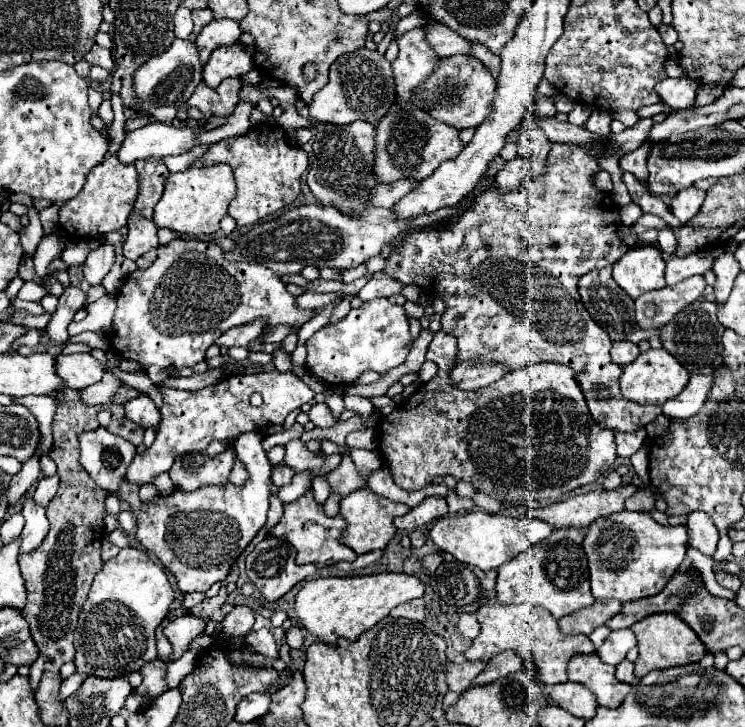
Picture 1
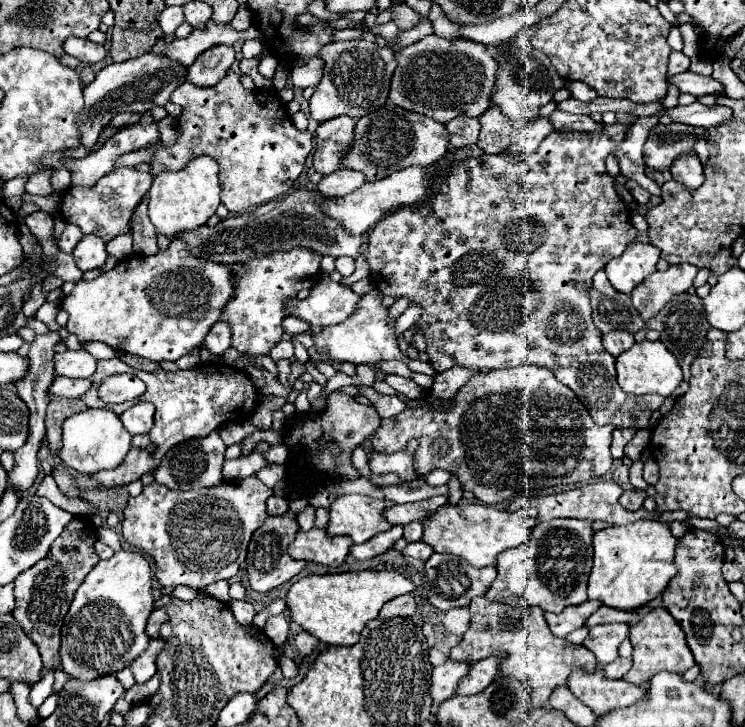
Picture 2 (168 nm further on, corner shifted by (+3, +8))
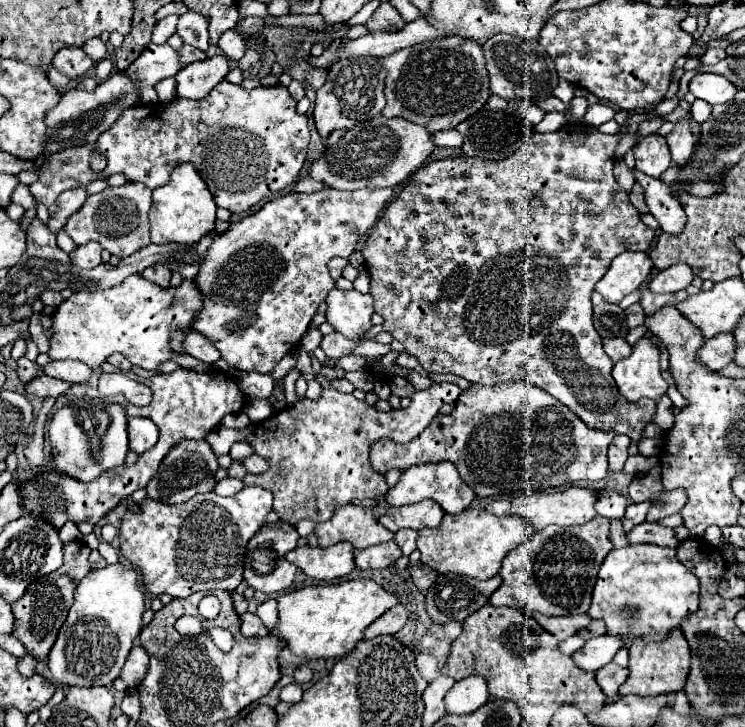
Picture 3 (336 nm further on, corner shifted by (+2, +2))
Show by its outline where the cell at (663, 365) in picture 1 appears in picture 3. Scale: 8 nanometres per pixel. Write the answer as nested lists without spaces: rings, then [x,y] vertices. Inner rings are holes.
[[[650,338],[638,340],[632,346],[632,354],[614,364],[612,376],[628,402],[644,396],[656,400],[668,390],[668,382],[660,370],[660,350]]]

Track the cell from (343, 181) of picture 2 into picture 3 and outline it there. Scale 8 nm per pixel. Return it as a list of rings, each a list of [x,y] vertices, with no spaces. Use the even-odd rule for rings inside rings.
[[[312,178],[298,180],[296,186],[294,186],[296,192],[316,192],[316,190],[322,190],[322,188],[328,188],[328,186],[324,186],[322,182],[316,182],[316,180],[312,180]]]

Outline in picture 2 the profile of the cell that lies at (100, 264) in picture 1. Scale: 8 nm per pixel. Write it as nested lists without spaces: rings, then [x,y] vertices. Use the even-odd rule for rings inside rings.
[[[83,236],[79,240],[79,244],[73,250],[75,256],[75,264],[87,272],[93,268],[99,268],[105,264],[107,260],[107,252],[105,252],[105,242],[99,236]]]

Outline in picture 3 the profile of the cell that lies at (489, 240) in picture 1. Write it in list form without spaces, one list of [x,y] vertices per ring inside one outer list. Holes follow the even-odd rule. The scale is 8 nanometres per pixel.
[[[566,124],[552,134],[534,134],[534,140],[526,142],[520,150],[516,150],[506,160],[480,160],[470,156],[446,158],[432,162],[430,168],[420,168],[406,188],[390,202],[376,222],[376,226],[368,232],[366,244],[362,248],[362,256],[366,260],[370,282],[370,294],[374,296],[374,308],[384,318],[384,330],[390,332],[396,340],[400,340],[408,354],[412,354],[426,372],[436,374],[456,374],[466,378],[468,382],[478,382],[486,386],[494,386],[496,382],[506,380],[524,380],[532,386],[544,388],[556,400],[566,404],[574,410],[580,420],[588,428],[596,430],[612,430],[616,434],[626,434],[632,440],[640,442],[644,426],[654,420],[656,416],[656,402],[650,398],[640,398],[638,402],[628,402],[616,388],[612,378],[614,362],[602,350],[602,338],[592,324],[592,302],[590,294],[596,282],[606,274],[610,262],[628,250],[642,250],[646,252],[656,238],[656,232],[648,228],[636,208],[630,204],[628,194],[616,184],[612,168],[614,168],[614,150],[622,138],[622,132],[616,134],[602,134],[598,128],[586,124]]]

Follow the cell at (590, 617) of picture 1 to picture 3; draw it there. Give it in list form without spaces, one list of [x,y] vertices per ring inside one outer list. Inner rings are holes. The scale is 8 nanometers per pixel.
[[[530,614],[544,630],[548,630],[556,640],[566,640],[578,630],[586,628],[592,618],[588,614],[576,614],[576,616],[544,616],[544,614]]]

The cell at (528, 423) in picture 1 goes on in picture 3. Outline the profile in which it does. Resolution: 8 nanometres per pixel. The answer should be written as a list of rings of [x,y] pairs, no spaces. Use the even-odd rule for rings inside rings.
[[[502,382],[494,386],[472,384],[464,390],[456,402],[452,414],[438,414],[428,428],[418,434],[414,440],[406,444],[398,444],[394,440],[382,438],[370,450],[372,468],[378,474],[386,474],[392,468],[406,470],[416,464],[438,464],[452,462],[456,464],[462,480],[476,492],[478,498],[494,498],[500,494],[516,496],[526,492],[544,492],[548,488],[560,488],[564,484],[574,482],[598,482],[608,476],[608,446],[616,434],[604,430],[588,428],[576,414],[560,404],[556,398],[548,396],[548,392],[538,386],[530,386],[526,382]]]

